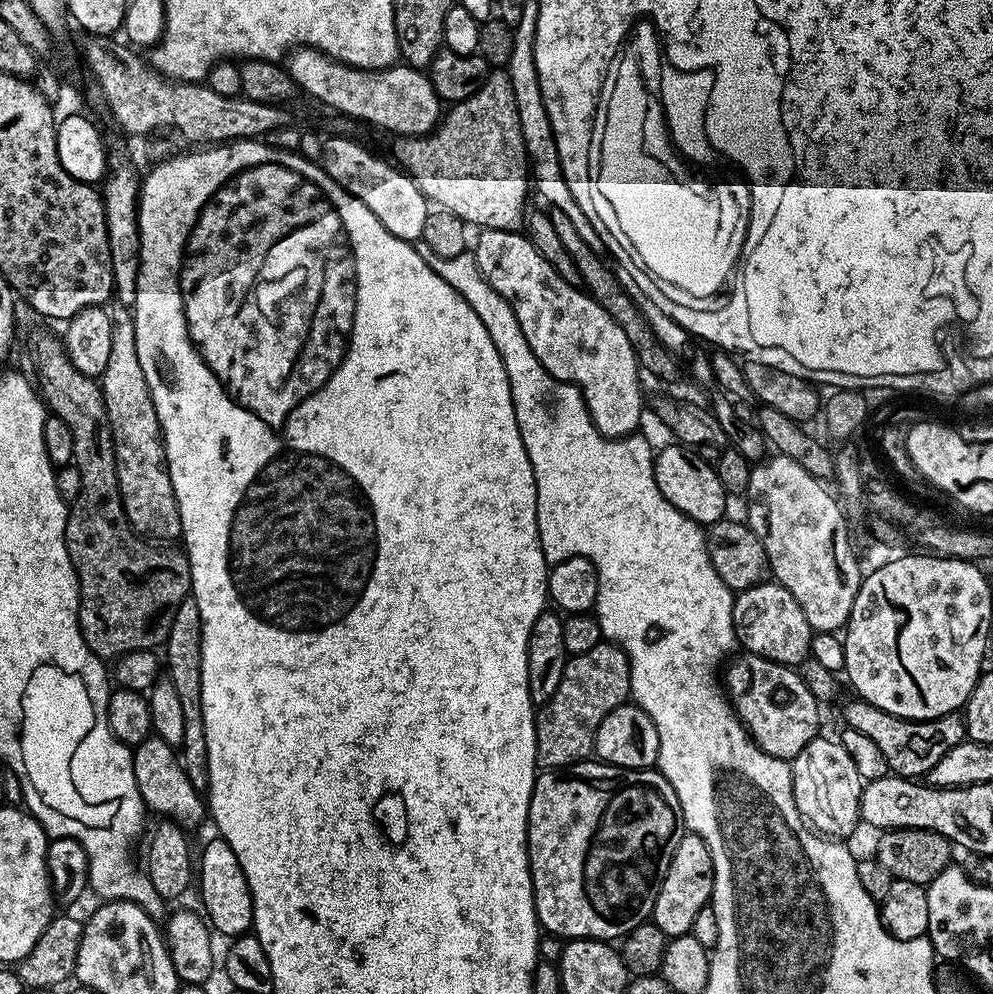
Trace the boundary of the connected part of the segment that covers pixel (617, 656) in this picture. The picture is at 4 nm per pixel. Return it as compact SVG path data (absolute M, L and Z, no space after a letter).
M602 642L594 646L594 650L586 650L586 654L571 657L562 670L562 682L558 682L558 690L546 703L539 705L536 712L537 765L544 770L559 770L589 759L596 746L596 735L598 726L602 726L602 718L606 718L606 714L610 714L610 710L619 704L625 703L631 690L628 655L619 644Z

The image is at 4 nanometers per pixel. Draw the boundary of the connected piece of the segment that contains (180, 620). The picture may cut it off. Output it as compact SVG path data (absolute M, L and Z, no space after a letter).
M184 600L174 610L170 634L162 645L162 660L166 665L166 679L174 682L174 690L182 701L186 725L186 738L182 745L182 759L190 786L204 794L208 790L208 751L206 750L206 726L202 718L202 614L198 602Z

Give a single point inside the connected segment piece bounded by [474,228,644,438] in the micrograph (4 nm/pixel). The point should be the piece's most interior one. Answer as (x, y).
(575, 340)

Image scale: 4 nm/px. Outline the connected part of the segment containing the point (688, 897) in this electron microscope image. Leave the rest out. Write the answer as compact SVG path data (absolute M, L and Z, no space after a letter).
M681 835L670 858L670 866L660 883L658 894L654 898L651 923L656 924L658 930L662 930L669 938L689 935L698 914L703 908L709 907L713 886L714 862L710 858L706 842L701 836Z

